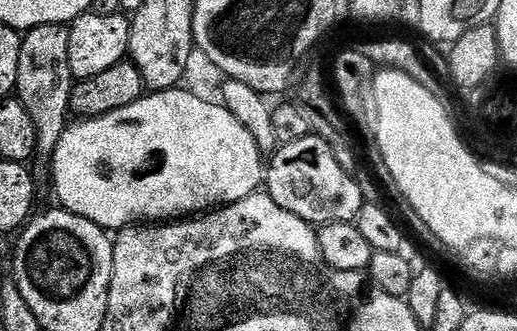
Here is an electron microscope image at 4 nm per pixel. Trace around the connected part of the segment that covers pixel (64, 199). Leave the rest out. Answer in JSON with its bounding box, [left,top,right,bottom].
[49,88,265,232]

